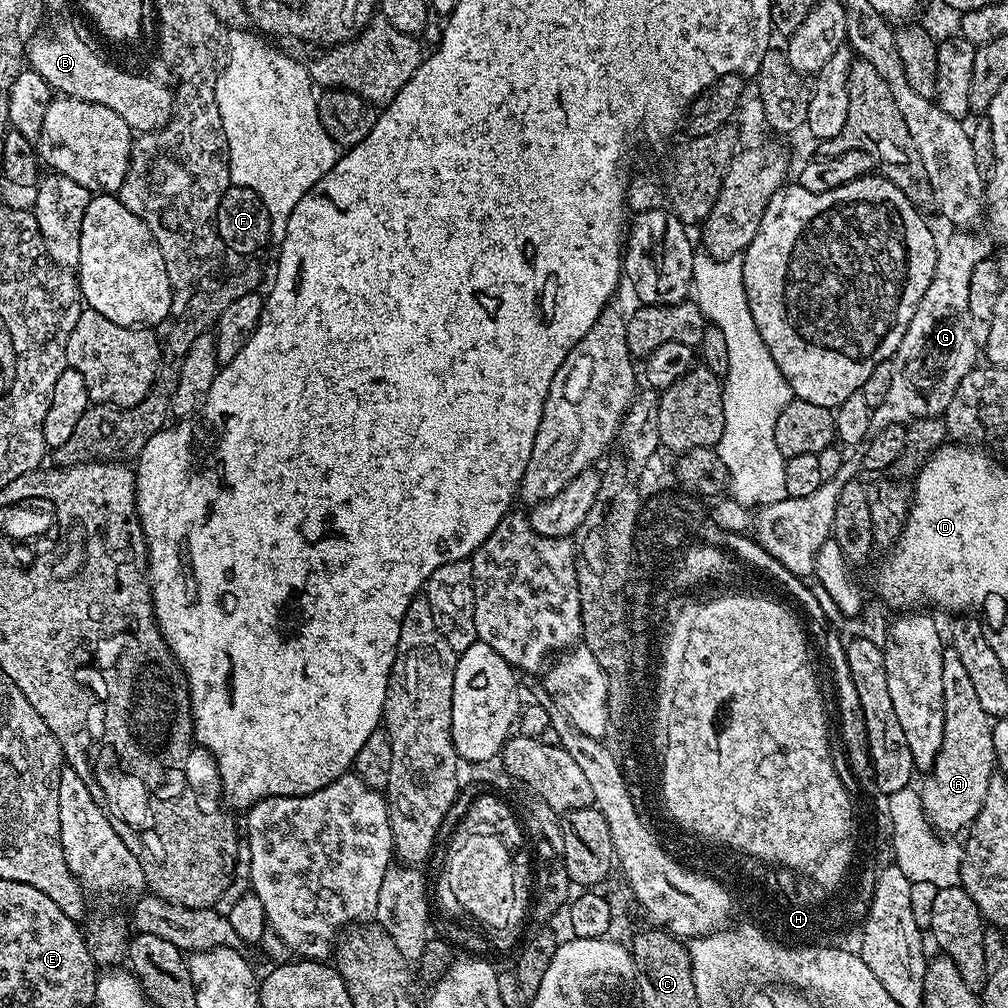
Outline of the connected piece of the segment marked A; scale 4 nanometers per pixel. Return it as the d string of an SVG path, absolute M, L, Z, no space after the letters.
M950 646L945 647L942 658L942 698L944 699L944 733L942 746L936 755L924 785L918 791L925 818L937 833L960 832L971 825L978 810L982 810L982 802L986 798L986 790L990 790L990 782L997 775L998 765L994 754L994 738L992 737L993 721L982 710L982 702L978 702L978 693L974 690L970 673L962 658Z

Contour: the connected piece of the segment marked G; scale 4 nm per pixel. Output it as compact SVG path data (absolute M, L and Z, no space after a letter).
M964 230L953 231L948 241L939 245L934 266L934 278L930 278L930 286L926 286L926 294L922 294L922 302L918 302L918 310L914 310L914 318L910 318L910 326L906 326L906 334L892 357L894 378L890 378L890 394L886 394L886 402L882 406L871 409L873 429L887 424L909 425L914 420L943 417L946 406L950 406L950 398L954 398L954 390L958 390L958 382L970 374L970 370L978 364L978 345L972 336L972 315L970 314L970 274L974 274L974 266L978 262L989 259L990 252L976 236Z

